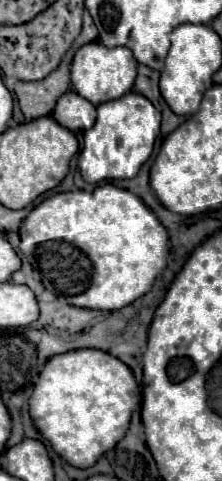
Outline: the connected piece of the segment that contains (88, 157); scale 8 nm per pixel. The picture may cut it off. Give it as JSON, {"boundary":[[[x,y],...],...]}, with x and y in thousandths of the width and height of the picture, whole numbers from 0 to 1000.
{"boundary":[[[590,187],[536,208],[446,216],[437,237],[446,241],[419,266],[383,270],[374,312],[356,320],[356,353],[374,374],[437,383],[464,374],[599,370],[689,316],[689,299],[716,283],[725,258],[716,229],[653,200]]]}

